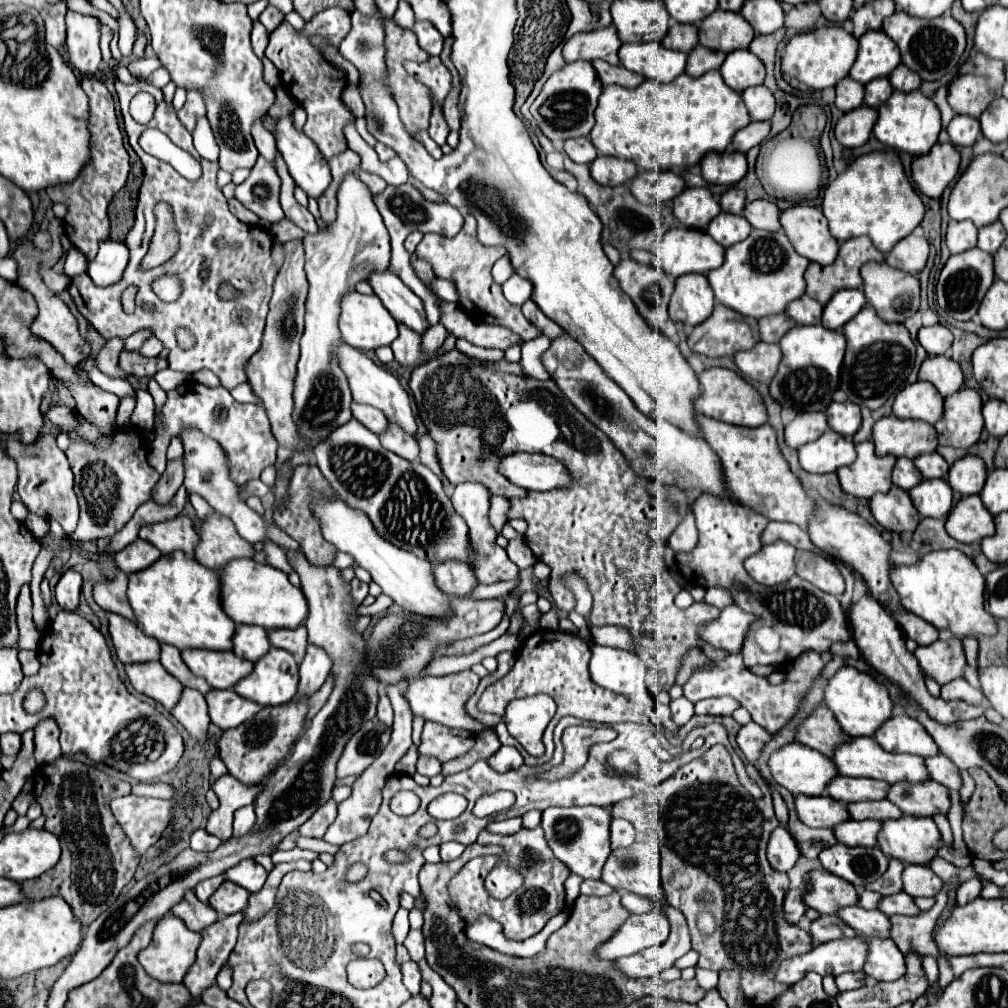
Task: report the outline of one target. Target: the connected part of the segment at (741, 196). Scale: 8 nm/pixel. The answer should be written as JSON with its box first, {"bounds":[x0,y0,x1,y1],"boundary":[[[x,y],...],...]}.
{"bounds":[720,188,746,214],"boundary":[[[730,188],[720,198],[722,212],[730,212],[730,214],[742,214],[744,204],[746,204],[746,194],[742,190],[736,190],[736,188]]]}

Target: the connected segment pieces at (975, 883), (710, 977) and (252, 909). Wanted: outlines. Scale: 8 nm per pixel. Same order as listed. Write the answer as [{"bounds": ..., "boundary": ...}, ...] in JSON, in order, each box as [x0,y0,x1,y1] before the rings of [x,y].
[{"bounds":[958,878,982,904],"boundary":[[[973,878],[961,884],[958,888],[958,904],[966,904],[972,898],[976,898],[982,887],[982,881],[978,878]]]},{"bounds":[696,966,718,990],"boundary":[[[696,966],[696,982],[698,982],[704,990],[716,988],[716,984],[718,984],[718,972],[704,970],[704,968],[698,968],[698,966]]]},{"bounds":[244,859,311,920],"boundary":[[[305,859],[274,866],[274,870],[268,874],[268,880],[266,880],[266,884],[262,886],[262,890],[250,896],[248,906],[246,906],[246,918],[244,918],[244,920],[256,920],[256,918],[260,918],[260,916],[264,916],[264,914],[274,906],[274,896],[276,896],[278,884],[280,884],[280,880],[282,880],[282,876],[284,876],[286,872],[293,870],[309,871],[311,869],[311,862]]]}]

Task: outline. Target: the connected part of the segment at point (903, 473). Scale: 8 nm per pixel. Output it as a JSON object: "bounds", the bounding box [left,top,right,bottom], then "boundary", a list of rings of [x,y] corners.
{"bounds":[892,458,922,488],"boundary":[[[898,458],[896,460],[896,466],[892,470],[892,482],[898,486],[898,488],[914,488],[918,482],[922,480],[920,472],[916,470],[914,462],[910,458]]]}

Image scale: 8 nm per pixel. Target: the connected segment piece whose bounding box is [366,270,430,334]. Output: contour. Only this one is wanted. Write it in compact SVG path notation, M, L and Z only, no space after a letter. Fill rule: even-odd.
M372 272L366 282L374 288L374 294L382 300L382 304L398 322L408 324L420 334L430 326L424 314L422 300L394 272Z

